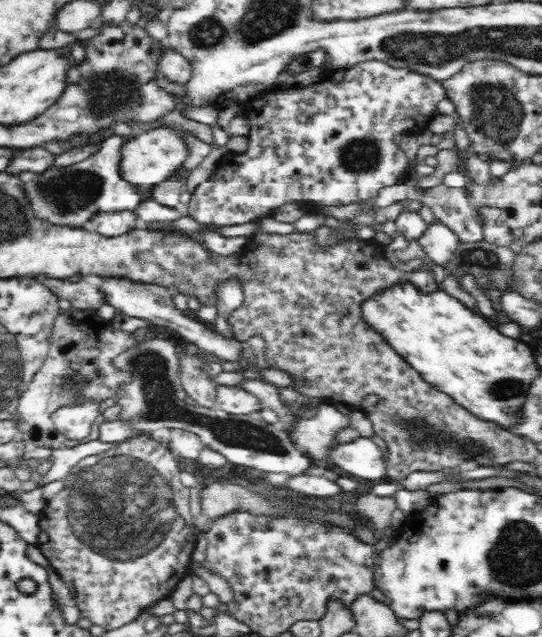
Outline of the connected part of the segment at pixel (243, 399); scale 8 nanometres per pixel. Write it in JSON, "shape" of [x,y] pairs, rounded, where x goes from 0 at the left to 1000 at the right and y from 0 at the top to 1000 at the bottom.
{"shape":[[[399,606],[399,636],[424,650],[461,650],[483,639],[478,625],[443,606]]]}

